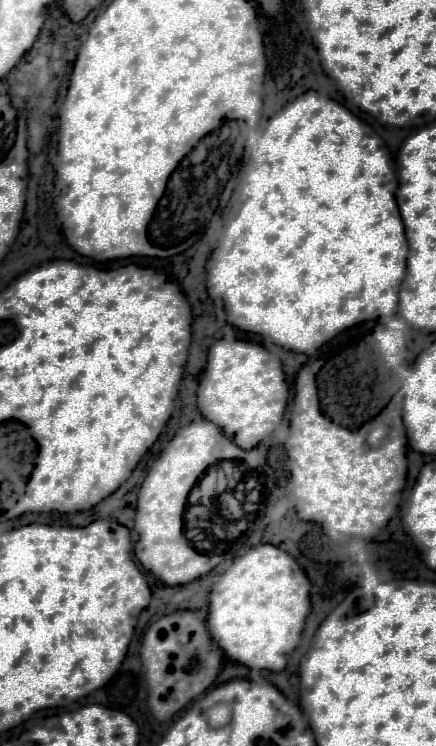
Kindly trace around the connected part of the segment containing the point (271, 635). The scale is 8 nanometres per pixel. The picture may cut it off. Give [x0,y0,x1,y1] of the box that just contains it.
[207,545,311,671]

